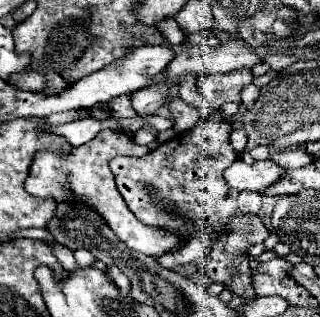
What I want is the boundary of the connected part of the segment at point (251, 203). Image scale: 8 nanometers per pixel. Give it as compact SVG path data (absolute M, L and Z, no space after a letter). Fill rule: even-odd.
M241 192L237 198L237 208L243 214L259 214L261 210L261 194L259 192Z

